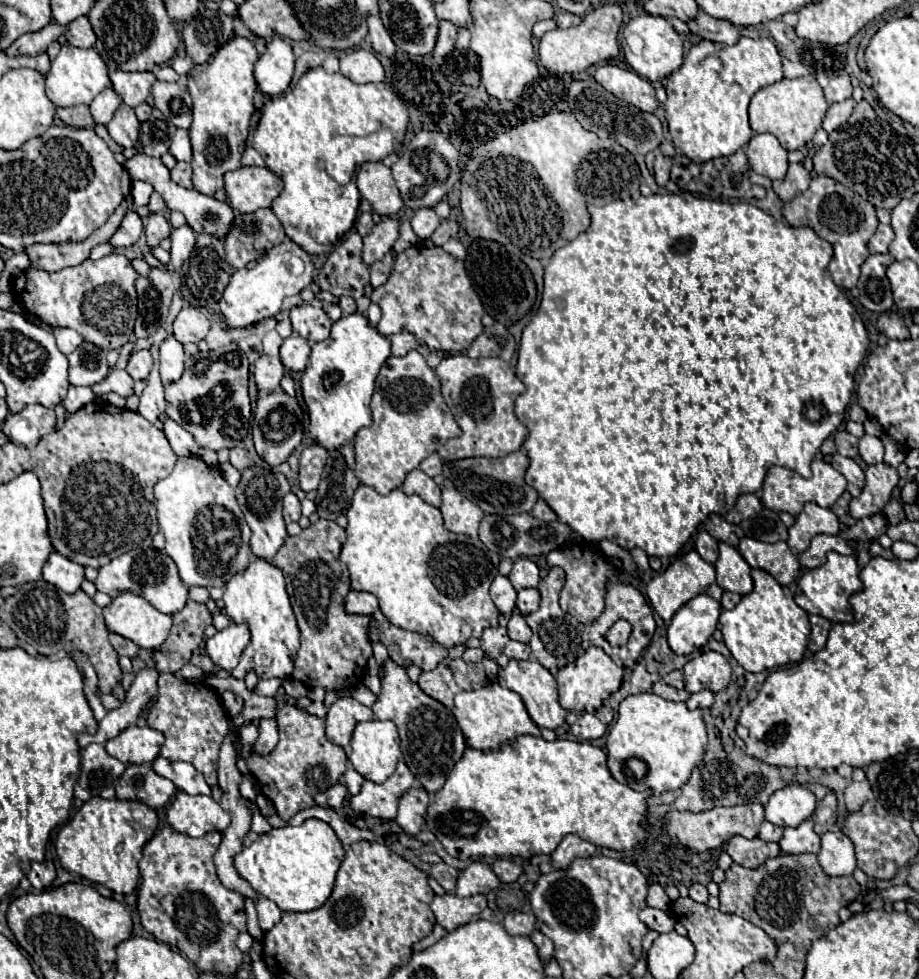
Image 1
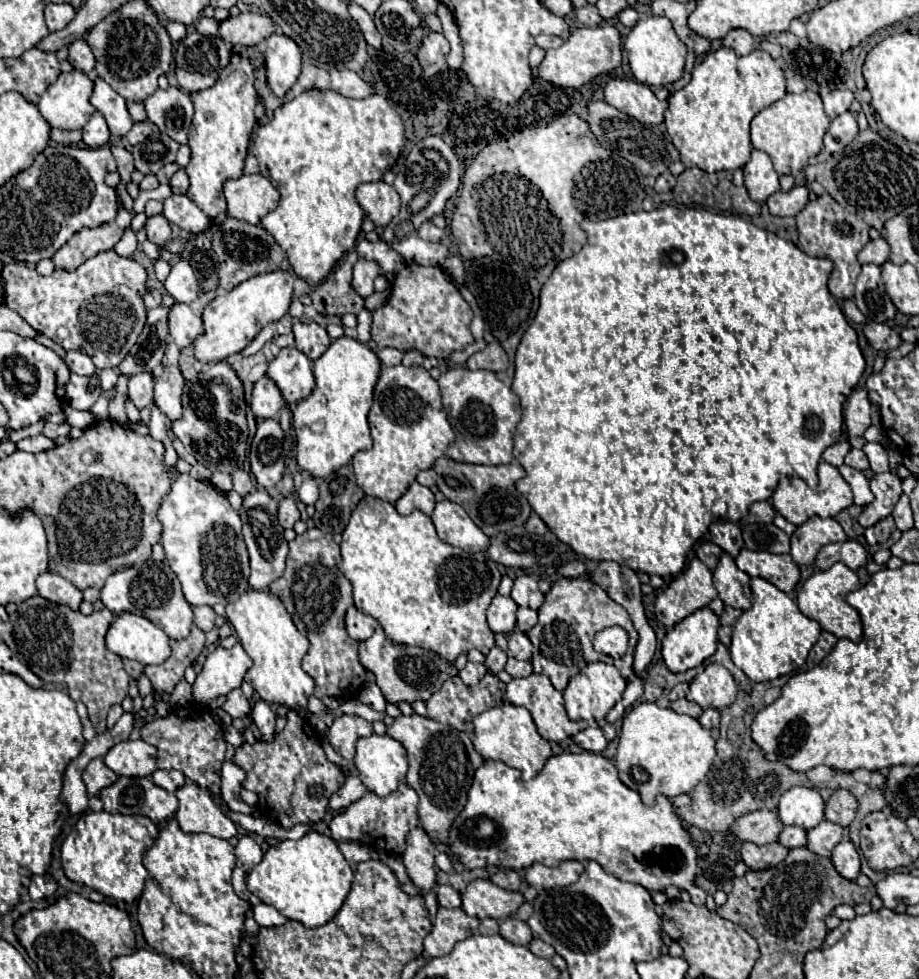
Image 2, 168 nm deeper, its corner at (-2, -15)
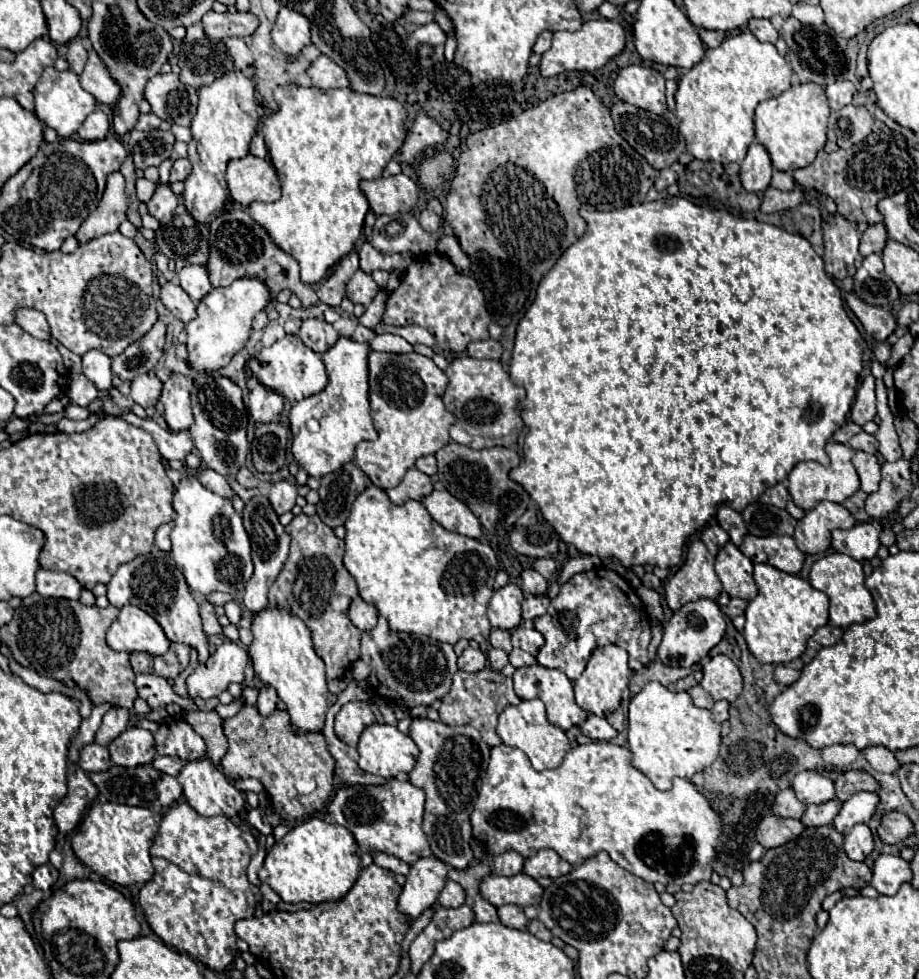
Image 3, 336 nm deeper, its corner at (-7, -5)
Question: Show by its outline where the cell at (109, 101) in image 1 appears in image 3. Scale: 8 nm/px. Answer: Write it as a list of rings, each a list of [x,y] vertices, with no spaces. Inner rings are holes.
[[[95,110],[81,124],[79,136],[83,140],[103,140],[109,134],[109,130],[111,130],[111,122],[109,122],[107,114],[101,110]]]

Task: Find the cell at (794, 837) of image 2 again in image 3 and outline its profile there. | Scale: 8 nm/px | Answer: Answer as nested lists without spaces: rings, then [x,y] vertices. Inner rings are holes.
[[[829,800],[829,802],[819,804],[819,806],[811,804],[811,806],[805,810],[801,822],[803,822],[805,828],[809,828],[809,826],[825,826],[825,824],[831,824],[831,820],[833,820],[835,814],[839,812],[839,808],[841,808],[841,804],[839,804],[837,800]]]

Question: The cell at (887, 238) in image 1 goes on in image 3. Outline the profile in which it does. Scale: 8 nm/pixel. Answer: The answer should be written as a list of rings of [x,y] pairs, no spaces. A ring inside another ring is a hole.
[[[873,224],[873,226],[869,226],[863,232],[859,252],[863,256],[867,256],[867,254],[881,254],[883,246],[887,246],[887,230],[885,230],[883,224]]]

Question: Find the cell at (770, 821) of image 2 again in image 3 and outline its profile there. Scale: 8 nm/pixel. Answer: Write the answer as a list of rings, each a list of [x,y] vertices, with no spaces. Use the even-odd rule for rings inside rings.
[[[787,788],[775,796],[771,810],[773,810],[773,814],[779,814],[781,818],[801,818],[803,812],[807,810],[807,806],[795,798],[791,788]]]

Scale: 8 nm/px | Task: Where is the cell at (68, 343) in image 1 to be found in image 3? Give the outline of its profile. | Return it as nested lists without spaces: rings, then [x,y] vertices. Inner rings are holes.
[[[89,350],[83,354],[83,374],[99,388],[109,390],[111,388],[111,358],[99,350]]]

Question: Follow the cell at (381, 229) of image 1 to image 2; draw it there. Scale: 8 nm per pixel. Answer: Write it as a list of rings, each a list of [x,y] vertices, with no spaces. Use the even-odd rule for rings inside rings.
[[[358,260],[358,264],[354,266],[354,280],[352,280],[352,288],[362,296],[368,298],[374,292],[374,278],[380,274],[380,266],[376,262],[368,262],[368,260]]]

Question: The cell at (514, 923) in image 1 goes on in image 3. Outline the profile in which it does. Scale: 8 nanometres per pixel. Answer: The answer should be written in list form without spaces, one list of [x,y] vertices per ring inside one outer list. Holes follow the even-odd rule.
[[[505,904],[505,906],[499,906],[497,908],[499,912],[499,920],[509,926],[509,928],[517,928],[517,930],[525,930],[527,928],[527,916],[523,912],[523,908],[519,906],[513,906],[513,904]]]

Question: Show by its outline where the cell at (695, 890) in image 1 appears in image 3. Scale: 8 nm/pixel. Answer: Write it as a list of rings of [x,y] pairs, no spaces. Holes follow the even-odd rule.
[[[611,742],[575,746],[567,752],[559,768],[537,772],[519,748],[499,744],[491,748],[491,760],[481,782],[479,798],[471,812],[471,826],[473,836],[483,842],[491,856],[515,850],[523,854],[523,858],[529,858],[539,848],[549,846],[563,860],[579,866],[595,852],[605,850],[615,864],[645,882],[699,884],[711,880],[715,842],[721,834],[717,812],[689,780],[675,778],[671,790],[657,790],[645,774],[631,766],[631,752],[623,746],[615,746]]]

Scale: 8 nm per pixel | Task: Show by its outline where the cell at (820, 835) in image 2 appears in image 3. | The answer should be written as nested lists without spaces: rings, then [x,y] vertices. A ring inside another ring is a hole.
[[[859,792],[853,794],[839,810],[839,814],[833,820],[835,830],[839,830],[841,834],[847,834],[847,830],[851,830],[855,824],[861,822],[869,822],[869,818],[875,814],[879,796],[875,792]]]

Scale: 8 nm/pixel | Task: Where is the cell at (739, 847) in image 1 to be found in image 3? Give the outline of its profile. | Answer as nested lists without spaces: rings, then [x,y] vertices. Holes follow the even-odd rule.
[[[767,816],[759,822],[757,830],[755,830],[755,838],[757,842],[771,850],[775,846],[783,846],[785,842],[797,838],[803,832],[801,822],[793,820],[793,818],[779,818],[779,816]]]

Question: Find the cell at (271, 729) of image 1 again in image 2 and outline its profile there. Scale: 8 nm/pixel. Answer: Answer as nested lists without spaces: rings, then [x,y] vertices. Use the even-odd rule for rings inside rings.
[[[258,700],[250,712],[256,728],[262,732],[262,740],[272,740],[274,738],[274,728],[276,728],[276,714],[272,712],[272,708],[264,702]]]

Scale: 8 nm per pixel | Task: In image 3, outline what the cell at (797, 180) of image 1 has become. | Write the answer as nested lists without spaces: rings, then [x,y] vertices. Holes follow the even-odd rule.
[[[767,188],[765,194],[763,194],[763,202],[761,202],[761,212],[781,212],[781,210],[787,210],[787,208],[795,208],[799,206],[803,200],[803,192],[801,190],[791,190],[791,192],[783,192],[783,190],[777,190],[777,188]]]

